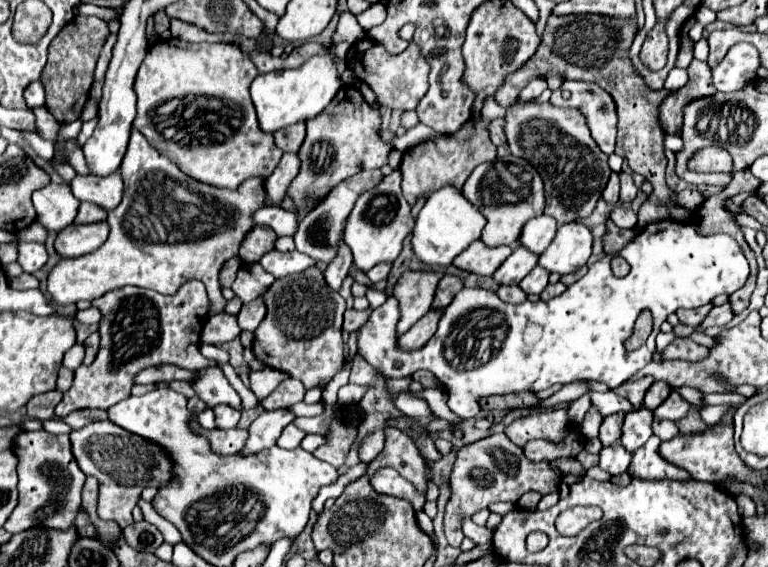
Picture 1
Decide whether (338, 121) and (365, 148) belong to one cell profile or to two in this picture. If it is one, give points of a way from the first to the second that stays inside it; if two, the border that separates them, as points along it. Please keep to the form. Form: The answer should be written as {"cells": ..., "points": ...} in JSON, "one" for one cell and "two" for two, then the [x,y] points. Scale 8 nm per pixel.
{"cells":"one","points":[[356,133]]}

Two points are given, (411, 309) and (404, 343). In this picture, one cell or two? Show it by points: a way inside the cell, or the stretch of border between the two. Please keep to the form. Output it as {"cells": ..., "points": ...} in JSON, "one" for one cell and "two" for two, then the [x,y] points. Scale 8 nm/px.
{"cells":"two","points":[[399,338],[403,333],[409,331],[421,317],[424,317],[432,310]]}

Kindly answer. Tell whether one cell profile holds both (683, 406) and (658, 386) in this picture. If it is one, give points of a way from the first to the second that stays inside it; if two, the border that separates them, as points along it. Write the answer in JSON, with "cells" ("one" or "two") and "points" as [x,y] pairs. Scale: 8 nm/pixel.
{"cells":"two","points":[[653,412],[673,392]]}

